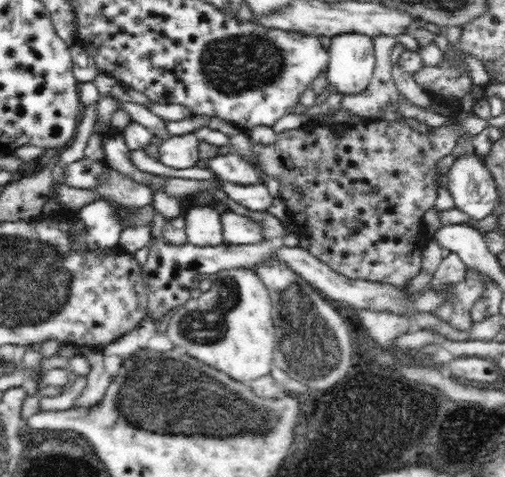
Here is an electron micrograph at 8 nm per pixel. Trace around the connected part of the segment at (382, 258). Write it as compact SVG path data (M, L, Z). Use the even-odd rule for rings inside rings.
M475 86L475 90L463 98L463 108L455 112L451 124L435 130L431 138L421 138L403 124L389 126L383 122L335 130L329 130L329 125L316 126L309 132L284 130L275 133L274 141L270 143L251 142L249 152L255 158L252 165L257 166L261 185L266 185L271 178L279 182L279 197L287 207L289 220L298 228L298 235L309 240L303 249L315 259L347 279L389 283L405 289L423 266L423 250L428 244L423 216L435 208L438 184L435 165L453 152L460 120L473 114L473 105L485 95L485 87Z

